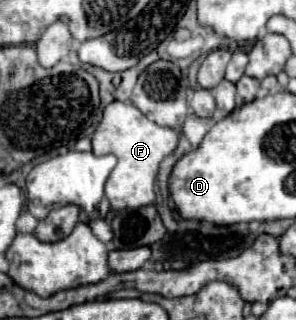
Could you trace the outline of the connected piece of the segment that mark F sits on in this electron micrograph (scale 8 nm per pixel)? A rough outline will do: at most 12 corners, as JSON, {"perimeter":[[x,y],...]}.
{"perimeter":[[113,101],[93,153],[119,161],[105,183],[111,209],[155,203],[159,165],[179,133]]}

